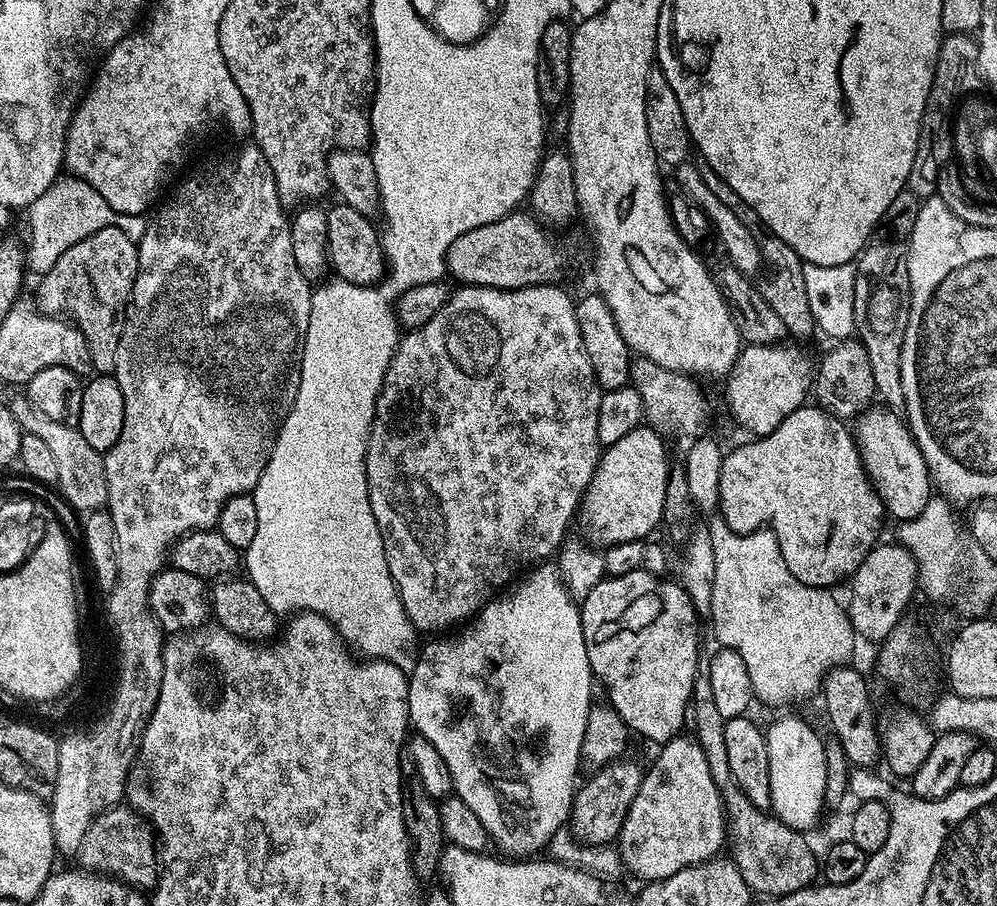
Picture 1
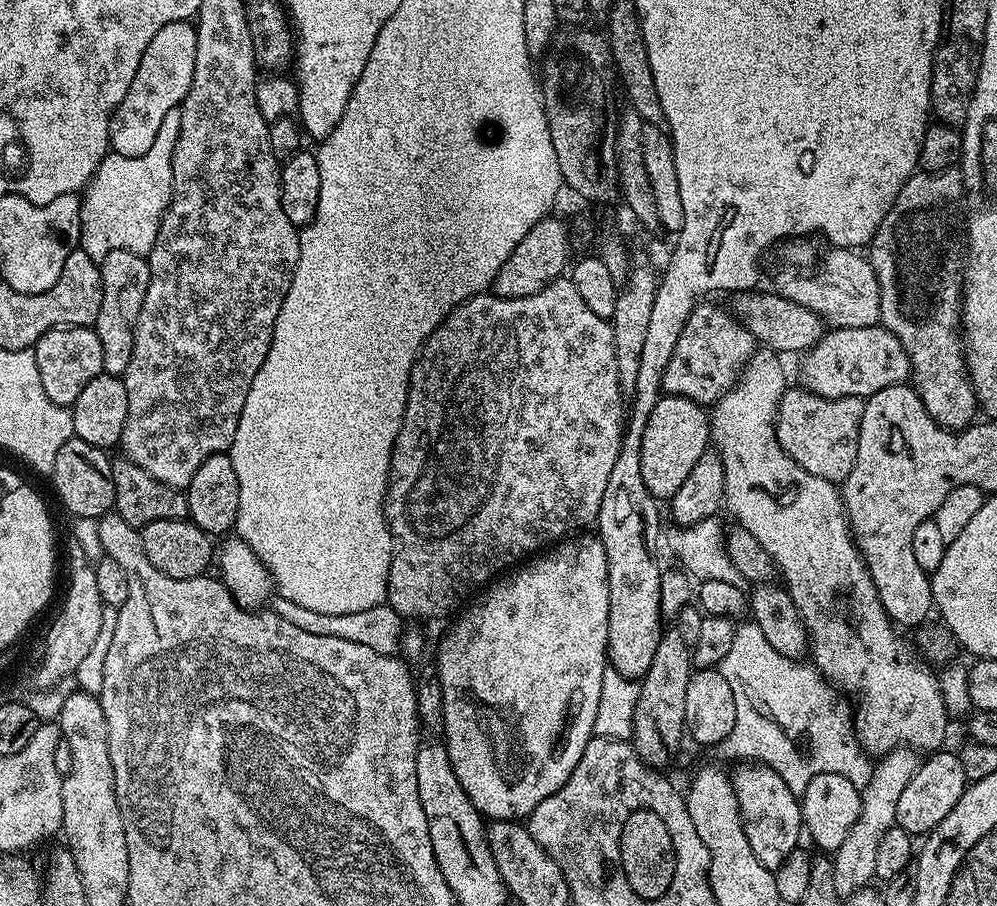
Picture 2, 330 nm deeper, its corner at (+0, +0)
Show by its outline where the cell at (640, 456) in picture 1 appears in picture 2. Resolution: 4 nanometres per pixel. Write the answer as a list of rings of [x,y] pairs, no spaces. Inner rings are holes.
[[[661,395],[659,402],[650,410],[650,422],[646,422],[646,430],[642,434],[642,482],[646,482],[646,490],[656,497],[657,501],[671,501],[674,494],[678,494],[682,482],[686,482],[690,470],[698,458],[710,448],[710,416],[705,405],[696,404],[685,396]]]

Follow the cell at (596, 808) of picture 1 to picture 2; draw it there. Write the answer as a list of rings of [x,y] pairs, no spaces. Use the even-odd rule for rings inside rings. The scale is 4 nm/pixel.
[[[672,626],[665,631],[658,642],[658,650],[654,650],[654,662],[650,662],[650,670],[639,681],[640,693],[638,706],[634,708],[634,730],[631,745],[636,753],[652,768],[667,769],[667,764],[676,756],[684,736],[686,740],[686,686],[690,686],[690,678],[694,671],[692,653],[682,638],[680,629]]]

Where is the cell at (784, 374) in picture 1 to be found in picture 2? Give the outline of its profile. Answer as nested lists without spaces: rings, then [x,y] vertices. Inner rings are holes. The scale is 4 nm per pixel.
[[[882,326],[874,328],[832,328],[825,331],[824,336],[814,347],[803,353],[804,365],[800,368],[799,383],[809,392],[822,398],[850,398],[859,396],[867,398],[878,390],[886,390],[886,386],[905,383],[912,375],[910,358],[906,350],[902,350],[902,342],[890,330]]]

